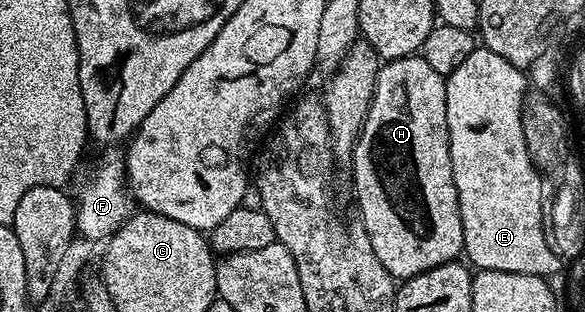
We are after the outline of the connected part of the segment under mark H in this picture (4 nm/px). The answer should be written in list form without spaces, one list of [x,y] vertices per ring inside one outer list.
[[[420,54],[382,62],[377,73],[373,104],[361,126],[361,138],[353,149],[351,166],[357,207],[361,210],[359,221],[365,226],[375,257],[379,257],[383,269],[387,269],[397,281],[452,263],[465,249],[459,197],[451,169],[445,81],[446,76],[435,73]]]

